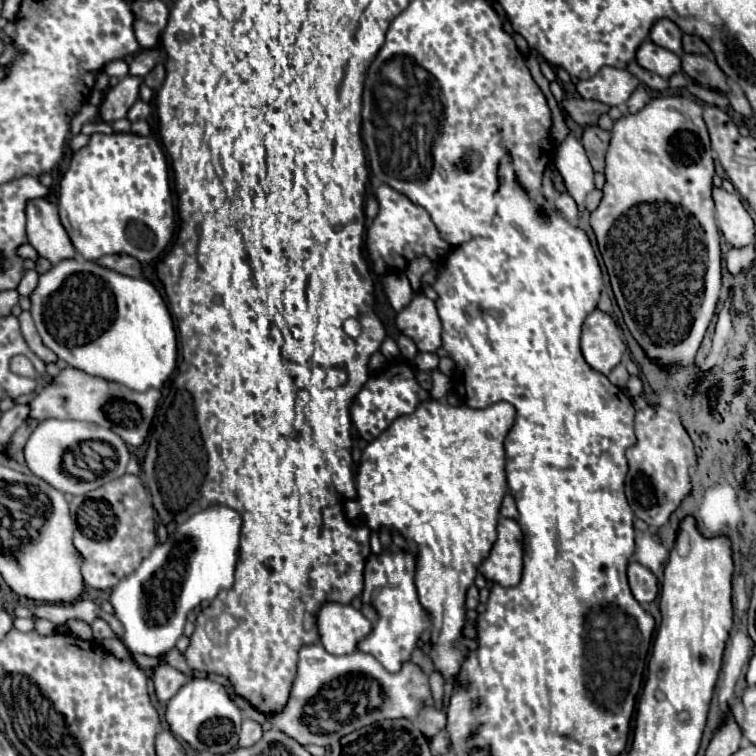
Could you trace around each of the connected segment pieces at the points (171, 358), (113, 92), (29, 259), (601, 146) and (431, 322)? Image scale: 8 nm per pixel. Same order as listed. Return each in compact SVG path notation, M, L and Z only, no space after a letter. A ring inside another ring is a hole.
M82 256L62 260L38 276L38 286L30 294L30 314L36 330L60 360L86 374L124 384L132 390L160 388L176 368L176 332L170 312L158 290L140 278L130 278L104 268Z
M124 76L116 86L108 88L98 108L100 120L106 124L112 124L114 120L126 118L126 112L138 100L138 86L140 86L138 78Z
M22 244L22 246L18 246L18 256L24 260L24 270L32 270L36 264L38 252L30 244Z
M588 126L582 136L582 146L590 158L590 164L594 172L604 172L604 156L610 144L610 132L598 128L598 126Z
M416 294L412 302L402 312L398 312L396 324L400 332L416 342L418 352L436 352L442 346L442 326L436 304L424 294Z

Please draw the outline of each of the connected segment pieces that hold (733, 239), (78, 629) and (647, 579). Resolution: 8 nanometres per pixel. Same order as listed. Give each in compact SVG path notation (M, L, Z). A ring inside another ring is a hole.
M714 188L712 198L716 204L716 222L732 248L742 248L754 242L754 222L746 212L742 198L724 188Z
M68 620L66 624L62 624L62 630L70 632L82 640L92 640L92 628L82 620Z
M632 560L628 564L628 582L630 582L630 588L632 588L634 598L640 604L646 604L646 602L654 602L656 600L658 580L656 580L656 576L646 566L642 566L636 560Z

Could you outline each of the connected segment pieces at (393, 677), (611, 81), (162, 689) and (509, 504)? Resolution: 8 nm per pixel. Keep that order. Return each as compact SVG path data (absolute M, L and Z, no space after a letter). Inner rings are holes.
M310 644L302 646L298 654L298 674L286 708L266 718L274 728L304 746L330 746L342 736L386 718L416 720L418 712L432 704L428 676L412 660L404 662L402 668L392 674L372 654L356 650L346 656L334 656L328 654L322 644Z
M604 66L594 78L578 82L576 88L580 96L586 100L606 102L610 106L624 106L630 94L638 88L638 84L640 80L632 76L628 70ZM632 80L634 80L634 88L632 88Z
M162 662L154 668L154 686L156 686L156 698L160 702L168 702L190 678L186 674L182 674L180 670L172 668L170 664Z
M506 494L506 496L504 496L504 502L502 502L502 508L500 508L500 514L502 514L504 518L512 518L512 520L516 520L516 518L518 518L516 502L514 502L514 498L512 498L510 494Z

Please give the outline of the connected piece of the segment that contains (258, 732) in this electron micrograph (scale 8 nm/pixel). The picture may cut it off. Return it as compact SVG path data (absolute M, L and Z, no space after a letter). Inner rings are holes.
M244 720L242 722L242 732L240 732L238 746L240 748L254 746L260 738L262 738L262 726L258 722L254 722L254 720Z

